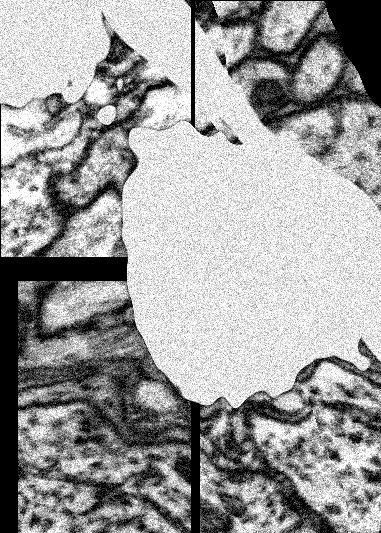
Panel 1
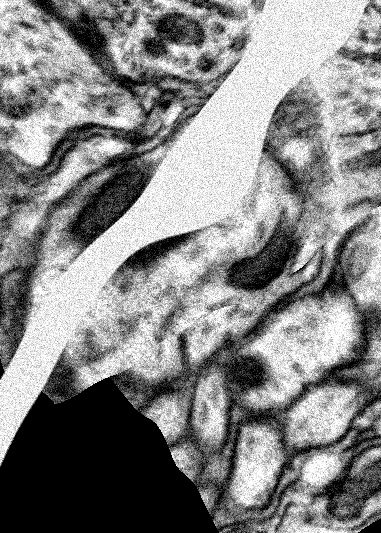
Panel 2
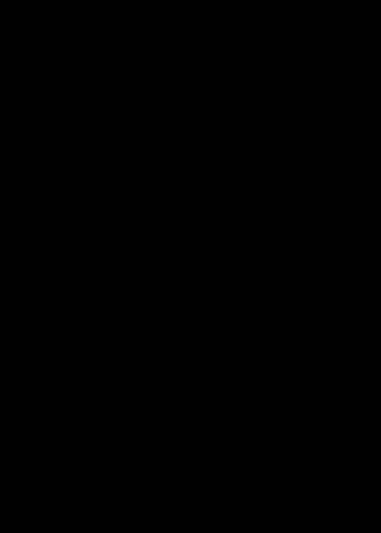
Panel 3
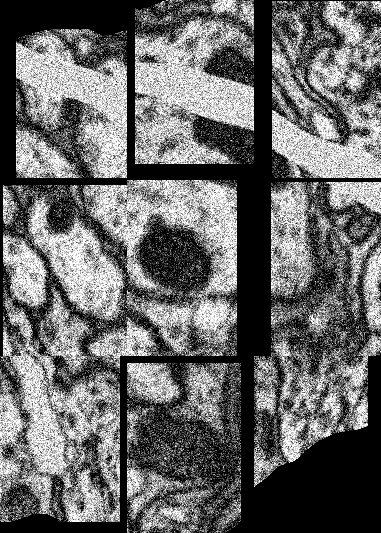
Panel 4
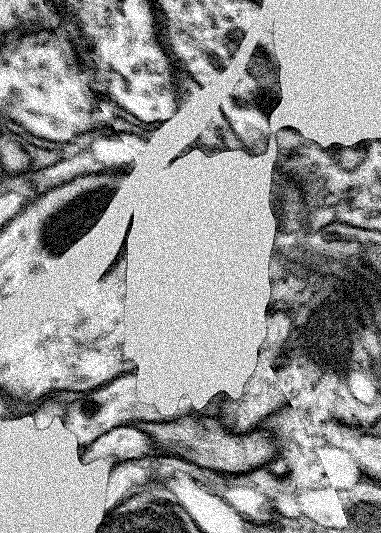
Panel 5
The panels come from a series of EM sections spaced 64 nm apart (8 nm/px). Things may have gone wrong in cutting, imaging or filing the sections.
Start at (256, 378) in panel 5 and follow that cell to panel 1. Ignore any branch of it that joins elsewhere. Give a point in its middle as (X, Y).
(95, 285)

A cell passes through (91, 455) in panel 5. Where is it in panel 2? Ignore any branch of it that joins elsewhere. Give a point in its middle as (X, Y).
(328, 412)

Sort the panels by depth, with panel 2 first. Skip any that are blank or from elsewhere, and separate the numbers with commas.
2, 1, 4, 5

